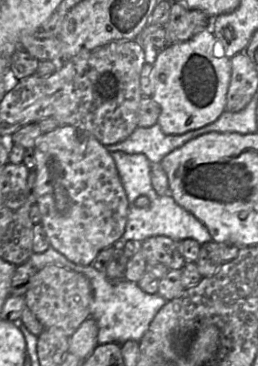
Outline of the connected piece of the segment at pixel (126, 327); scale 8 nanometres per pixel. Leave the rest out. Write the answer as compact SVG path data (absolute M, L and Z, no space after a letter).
M49 247L43 253L32 253L29 262L37 270L47 265L61 266L84 274L93 289L93 302L91 304L91 316L98 325L98 345L117 343L121 346L128 340L139 341L157 312L167 302L162 296L148 294L141 290L136 282L125 279L119 281L110 280L104 272L96 270L93 266L81 266L69 261L64 255Z

